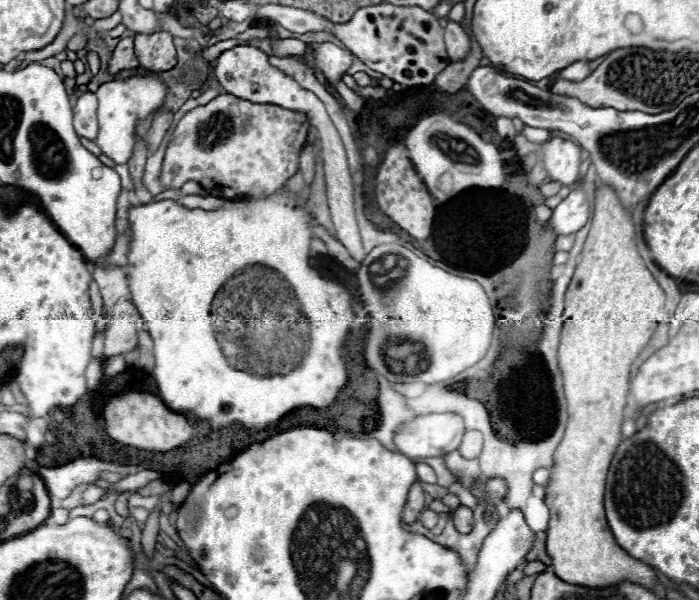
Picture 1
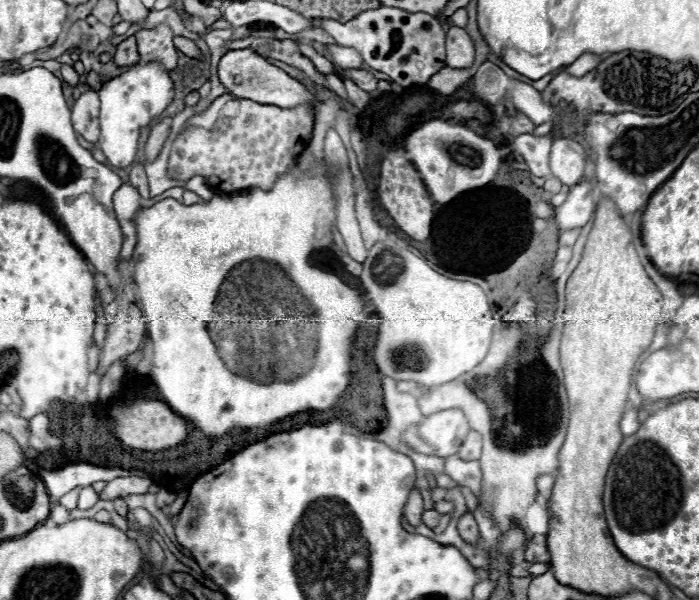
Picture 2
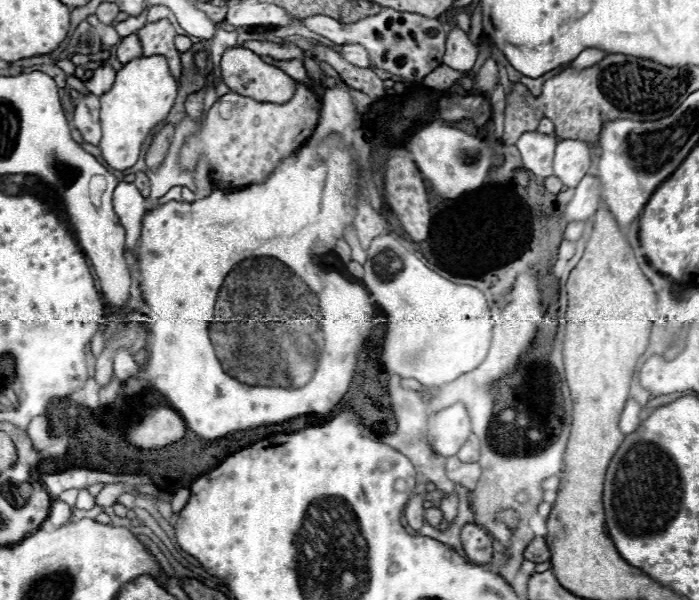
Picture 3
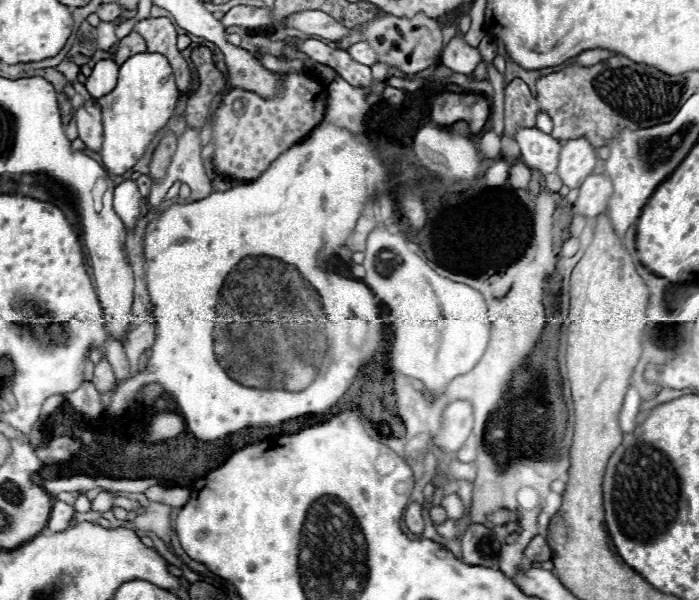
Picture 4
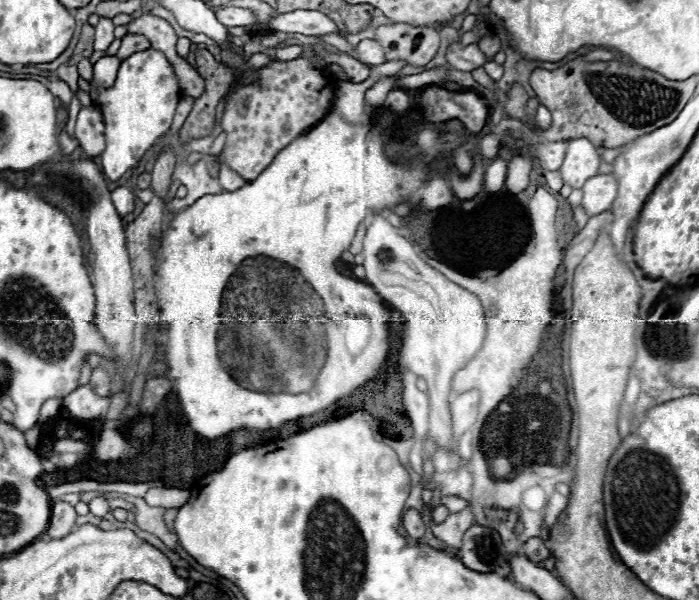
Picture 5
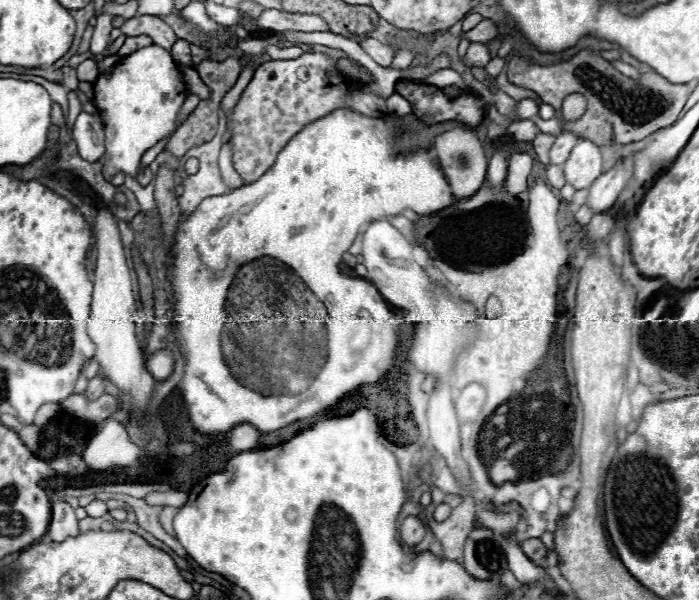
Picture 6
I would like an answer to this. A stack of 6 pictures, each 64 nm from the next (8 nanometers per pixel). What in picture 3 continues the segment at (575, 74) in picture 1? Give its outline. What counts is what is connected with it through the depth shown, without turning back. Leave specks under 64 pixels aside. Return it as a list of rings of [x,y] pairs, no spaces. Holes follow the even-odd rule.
[[[584,50],[572,64],[570,68],[574,70],[586,70],[586,68],[592,68],[594,64],[598,64],[606,54],[602,50]]]

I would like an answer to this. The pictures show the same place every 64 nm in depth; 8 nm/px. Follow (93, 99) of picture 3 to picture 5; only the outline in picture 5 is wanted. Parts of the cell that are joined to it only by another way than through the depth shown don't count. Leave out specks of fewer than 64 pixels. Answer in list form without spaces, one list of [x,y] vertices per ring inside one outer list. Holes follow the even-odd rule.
[[[96,106],[82,108],[76,122],[74,138],[80,142],[80,148],[86,156],[98,156],[104,150],[104,122]]]

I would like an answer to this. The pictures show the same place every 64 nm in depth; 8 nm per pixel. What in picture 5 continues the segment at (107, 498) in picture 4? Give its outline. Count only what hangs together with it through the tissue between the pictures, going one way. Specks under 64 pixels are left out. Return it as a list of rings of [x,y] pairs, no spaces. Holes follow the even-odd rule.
[[[98,496],[98,498],[90,500],[90,502],[88,502],[88,506],[90,506],[90,512],[92,512],[92,514],[96,514],[96,516],[104,516],[104,514],[108,514],[108,512],[110,512],[108,500],[106,500],[104,496]]]

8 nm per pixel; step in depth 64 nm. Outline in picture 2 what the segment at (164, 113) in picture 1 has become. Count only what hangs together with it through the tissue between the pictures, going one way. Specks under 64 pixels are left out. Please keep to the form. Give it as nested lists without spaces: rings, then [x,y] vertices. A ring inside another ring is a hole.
[[[162,118],[160,122],[156,122],[152,126],[148,142],[146,142],[146,160],[148,162],[152,162],[160,154],[160,148],[170,134],[170,124],[172,124],[172,118]]]

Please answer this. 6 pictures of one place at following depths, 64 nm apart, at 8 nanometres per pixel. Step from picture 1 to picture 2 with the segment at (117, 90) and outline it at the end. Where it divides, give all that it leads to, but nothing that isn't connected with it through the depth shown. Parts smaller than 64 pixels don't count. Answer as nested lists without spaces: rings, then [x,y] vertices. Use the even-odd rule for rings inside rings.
[[[140,62],[130,66],[130,70],[124,72],[122,76],[102,84],[98,96],[102,106],[100,106],[100,140],[96,142],[96,146],[106,154],[112,166],[126,168],[134,162],[140,128],[148,126],[150,120],[160,116],[172,102],[174,96],[172,80],[168,76],[168,70],[164,70],[160,64]]]

